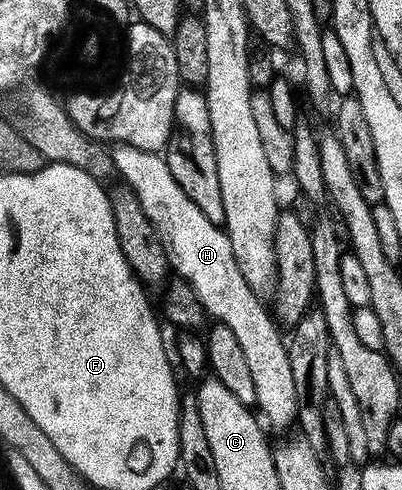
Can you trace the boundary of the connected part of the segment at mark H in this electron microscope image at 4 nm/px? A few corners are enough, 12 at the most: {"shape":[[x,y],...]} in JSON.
{"shape":[[118,144],[176,277],[227,324],[270,431],[297,416],[289,347],[224,229],[160,153]]}

